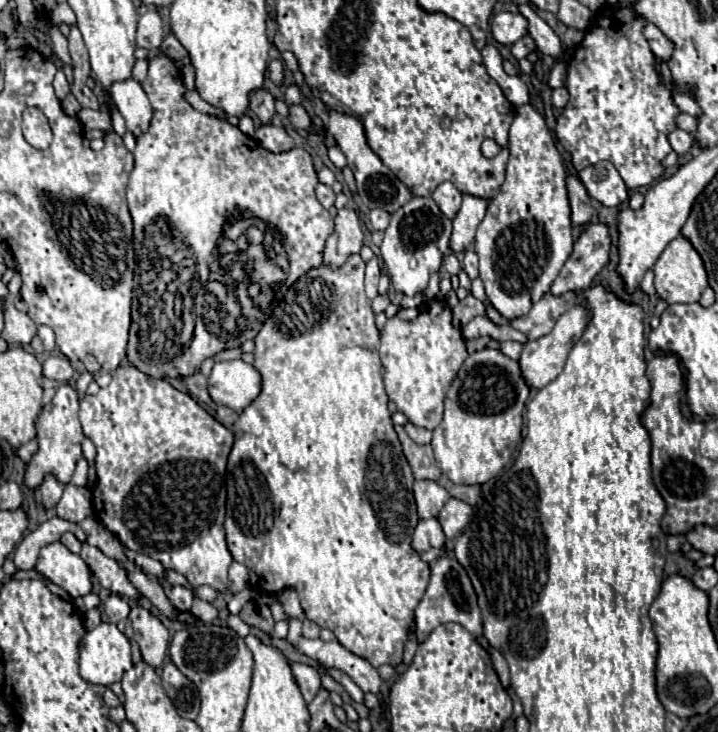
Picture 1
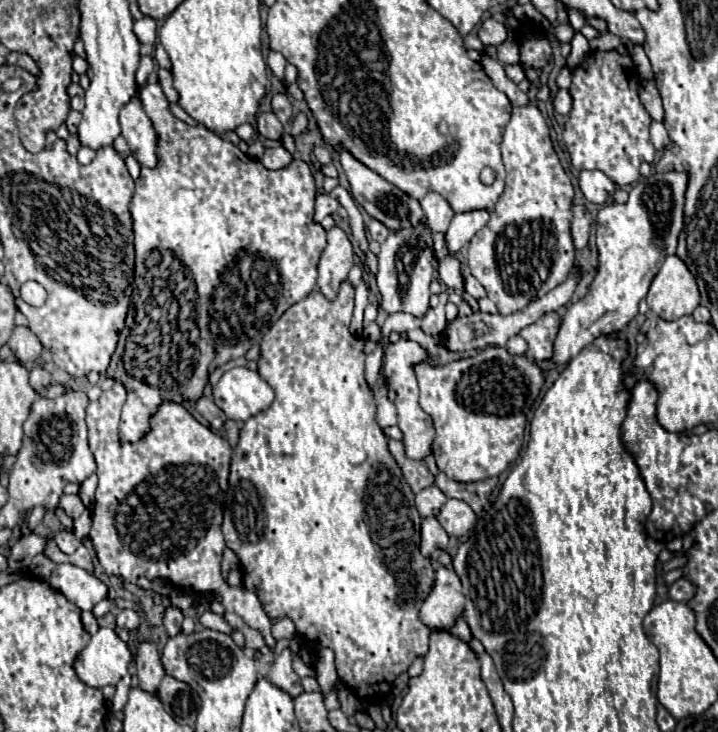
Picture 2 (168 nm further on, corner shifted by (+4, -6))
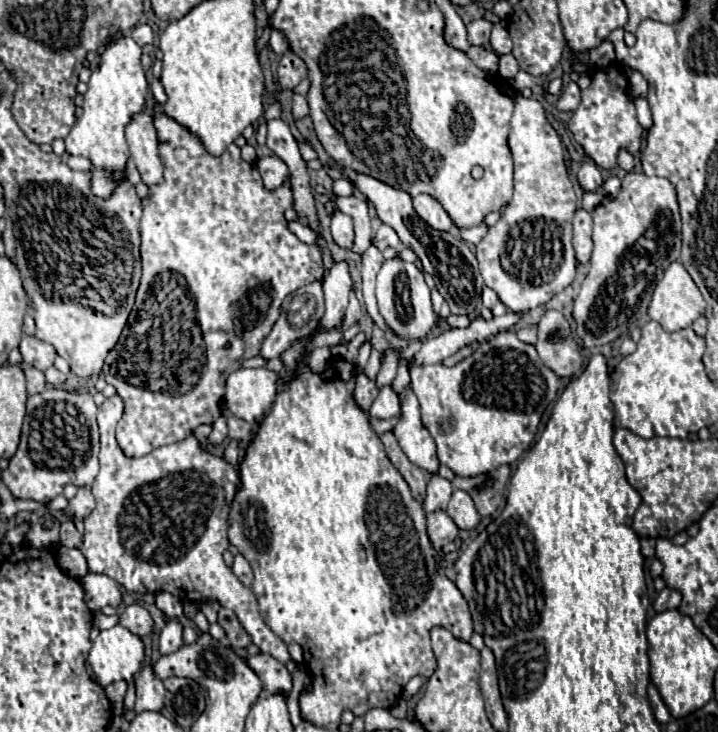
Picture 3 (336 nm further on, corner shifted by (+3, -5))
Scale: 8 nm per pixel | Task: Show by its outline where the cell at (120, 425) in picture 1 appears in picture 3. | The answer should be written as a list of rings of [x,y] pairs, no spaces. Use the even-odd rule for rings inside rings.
[[[118,395],[108,397],[98,407],[98,425],[100,425],[100,473],[92,483],[92,493],[96,497],[96,509],[84,519],[84,541],[82,555],[88,561],[90,573],[102,573],[118,581],[124,589],[132,593],[160,593],[168,591],[182,601],[220,601],[222,607],[232,609],[252,637],[252,643],[258,645],[262,653],[272,655],[274,659],[286,663],[290,661],[290,653],[286,643],[278,639],[270,627],[266,627],[264,619],[258,613],[258,603],[246,585],[238,581],[232,569],[224,563],[222,553],[228,549],[228,511],[226,503],[234,499],[238,473],[236,467],[226,463],[222,457],[212,455],[210,451],[200,449],[194,435],[188,435],[184,441],[174,445],[164,445],[148,453],[140,459],[130,459],[122,453],[116,443],[114,429],[122,417],[122,399]]]

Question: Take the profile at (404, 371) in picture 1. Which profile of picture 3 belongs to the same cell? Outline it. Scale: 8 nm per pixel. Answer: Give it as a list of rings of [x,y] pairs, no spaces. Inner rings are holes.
[[[406,389],[402,397],[402,415],[394,429],[394,435],[414,465],[430,473],[438,473],[440,463],[436,457],[436,445],[432,435],[420,423],[420,403],[412,389]]]

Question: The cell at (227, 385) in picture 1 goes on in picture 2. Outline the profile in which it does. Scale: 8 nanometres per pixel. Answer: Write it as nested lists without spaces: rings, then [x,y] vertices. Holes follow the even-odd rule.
[[[249,368],[227,370],[213,386],[213,400],[227,418],[245,422],[273,402],[271,386]]]

